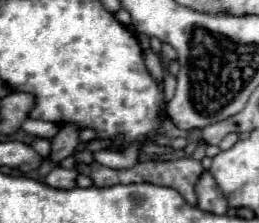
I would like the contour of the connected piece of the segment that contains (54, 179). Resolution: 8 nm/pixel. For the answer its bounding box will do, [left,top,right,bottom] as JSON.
[46,166,76,190]

